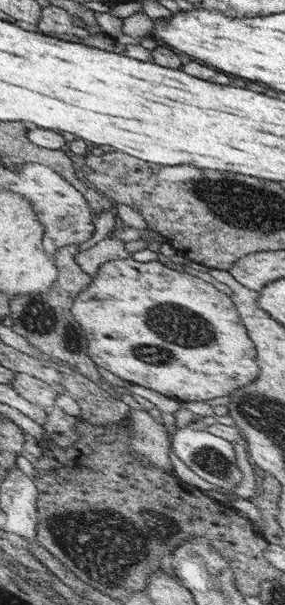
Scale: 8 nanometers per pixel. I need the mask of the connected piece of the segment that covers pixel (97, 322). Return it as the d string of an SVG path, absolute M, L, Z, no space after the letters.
M129 258L104 263L72 306L72 316L86 334L87 352L95 364L130 384L154 389L166 397L208 401L228 396L240 387L252 385L261 373L254 342L231 297L202 279L168 269L161 262L140 263Z

